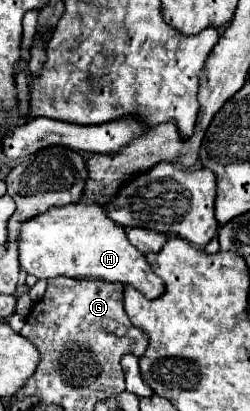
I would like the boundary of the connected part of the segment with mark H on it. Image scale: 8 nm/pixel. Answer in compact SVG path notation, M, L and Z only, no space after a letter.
M78 201L74 205L50 207L46 213L22 221L18 233L18 261L26 273L38 279L66 275L72 279L118 281L132 285L148 299L154 299L164 291L162 279L154 275L144 255L130 245L124 229L94 203Z

